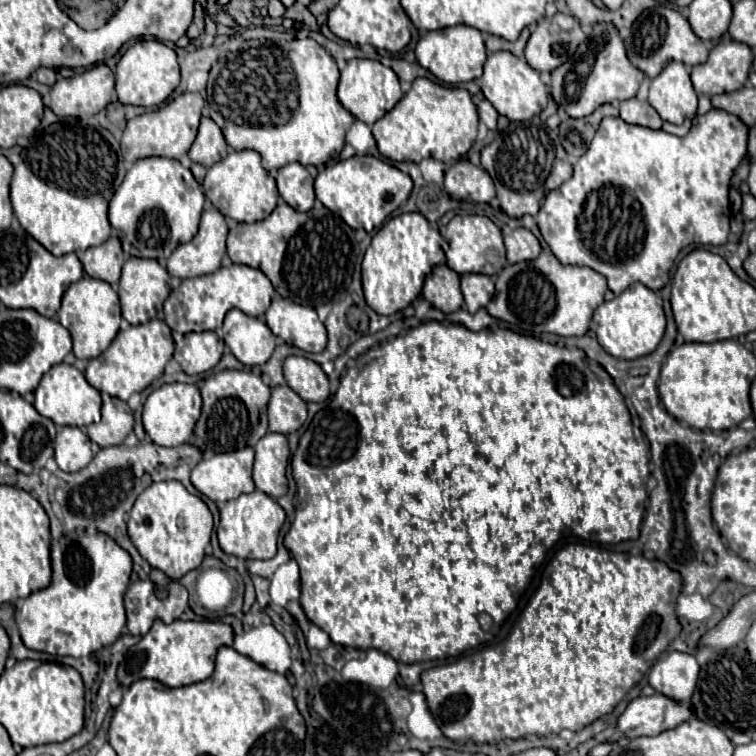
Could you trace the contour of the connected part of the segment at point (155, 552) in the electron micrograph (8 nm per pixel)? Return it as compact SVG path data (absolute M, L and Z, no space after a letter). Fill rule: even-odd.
M169 481L169 483L151 483L135 501L131 513L129 513L129 521L127 521L127 531L129 537L133 541L133 545L137 547L137 551L141 553L141 557L155 569L161 569L169 579L177 581L183 575L187 575L189 571L197 569L205 557L205 547L209 545L211 539L211 531L213 531L213 517L209 507L195 495L191 495L179 481Z

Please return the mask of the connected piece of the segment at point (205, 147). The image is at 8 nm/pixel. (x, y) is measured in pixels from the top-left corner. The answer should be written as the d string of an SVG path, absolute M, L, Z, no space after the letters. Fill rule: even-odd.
M205 113L201 117L197 139L189 149L189 159L203 167L211 167L213 163L217 163L217 159L223 159L225 155L227 155L225 137L221 129L213 123L213 119Z

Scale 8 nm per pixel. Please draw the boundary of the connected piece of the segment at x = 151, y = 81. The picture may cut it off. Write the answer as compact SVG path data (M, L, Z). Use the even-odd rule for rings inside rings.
M139 41L125 51L115 67L115 89L117 97L125 105L155 107L161 105L179 85L177 53L161 41Z

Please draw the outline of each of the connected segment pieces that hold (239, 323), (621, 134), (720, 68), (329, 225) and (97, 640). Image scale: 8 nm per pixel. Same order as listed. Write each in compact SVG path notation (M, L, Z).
M239 309L225 315L221 337L243 365L265 365L275 349L275 335L257 317L249 317Z
M711 109L709 113L705 115L699 115L693 119L693 125L689 129L689 133L685 137L677 137L677 135L671 135L671 133L665 133L665 131L653 131L653 129L647 129L647 127L641 127L641 125L629 125L625 123L621 117L605 117L591 141L591 147L587 149L587 153L583 157L579 157L579 161L575 163L575 173L569 181L565 181L559 189L553 189L549 191L549 195L545 197L545 203L543 207L539 209L537 213L537 227L543 235L543 239L547 241L547 245L551 247L553 255L563 263L563 265L583 265L583 267L591 267L593 271L601 273L607 283L609 283L609 289L619 295L623 293L629 285L633 283L643 283L645 287L653 289L653 291L659 291L667 281L669 281L669 269L671 265L675 263L675 257L679 255L681 249L685 249L687 245L723 245L727 243L730 235L730 202L729 202L729 189L731 177L735 175L737 167L741 165L743 157L745 157L745 151L747 151L747 133L749 129L745 127L745 123L741 123L735 115L731 113L725 113L725 111L717 111L717 109Z
M727 41L713 47L709 59L703 65L691 69L691 81L697 95L719 95L737 91L745 85L753 53L745 43Z
M279 199L279 205L267 219L257 223L239 223L237 229L229 231L227 255L233 263L243 263L263 271L283 299L319 307L337 303L345 297L361 249L355 241L355 231L319 201L313 209L299 213Z
M75 531L63 535L59 541L51 545L51 567L53 567L51 585L47 589L31 593L27 599L23 599L23 605L15 611L15 623L19 627L25 647L49 655L85 657L89 653L113 645L125 629L123 595L129 585L129 575L133 569L129 553L103 533L87 535L85 531Z

